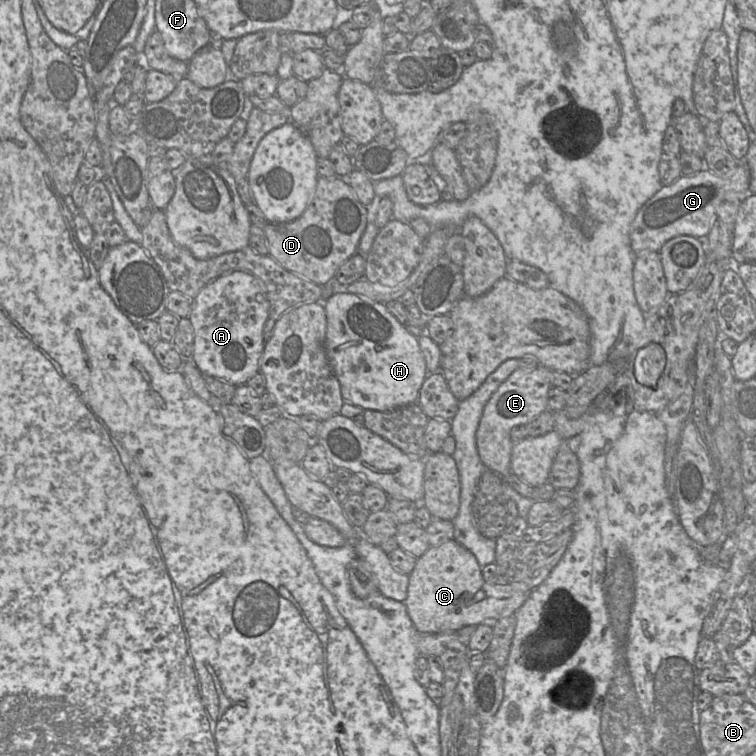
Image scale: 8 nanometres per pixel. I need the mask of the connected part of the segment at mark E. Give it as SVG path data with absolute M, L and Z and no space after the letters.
M539 365L536 368L517 368L494 392L484 407L476 432L476 444L484 465L507 477L511 471L511 453L514 442L510 431L515 426L526 425L548 410L548 392L552 385L553 370Z

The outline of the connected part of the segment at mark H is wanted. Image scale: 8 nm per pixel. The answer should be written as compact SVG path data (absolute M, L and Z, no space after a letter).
M336 292L322 302L326 311L326 353L332 370L339 380L344 401L364 410L390 411L415 404L428 376L426 360L418 338L410 333L381 302L356 294Z

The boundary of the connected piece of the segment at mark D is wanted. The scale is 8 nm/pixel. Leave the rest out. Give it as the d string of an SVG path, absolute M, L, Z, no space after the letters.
M338 176L319 177L314 198L303 214L289 223L267 223L264 232L267 238L269 255L283 268L323 286L335 277L340 266L358 252L361 236L368 222L368 210L358 200L352 187Z

